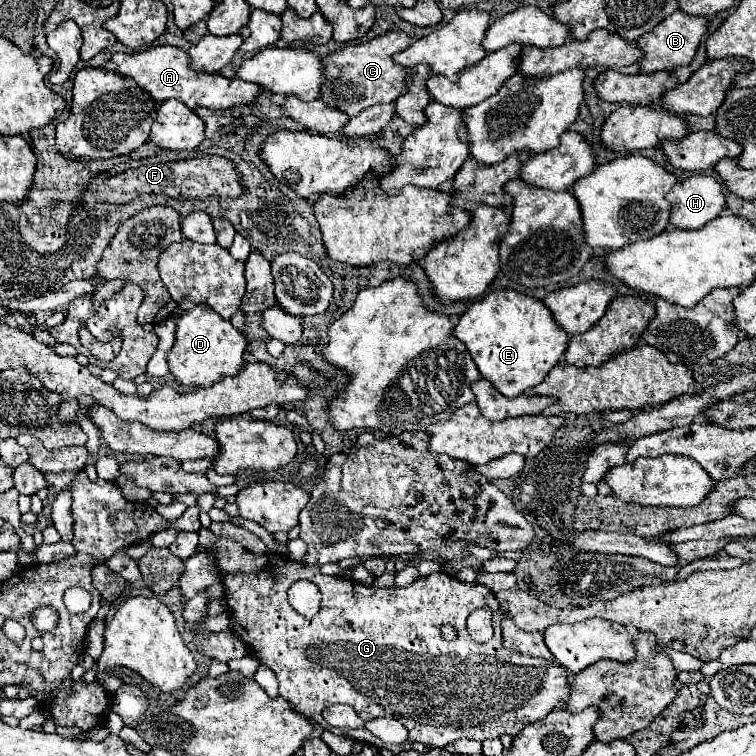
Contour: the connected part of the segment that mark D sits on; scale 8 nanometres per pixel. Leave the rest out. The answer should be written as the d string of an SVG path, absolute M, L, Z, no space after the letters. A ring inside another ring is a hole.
M196 305L176 319L176 343L168 355L168 367L182 387L208 387L222 377L234 377L244 367L248 341L228 319L216 315L208 305Z

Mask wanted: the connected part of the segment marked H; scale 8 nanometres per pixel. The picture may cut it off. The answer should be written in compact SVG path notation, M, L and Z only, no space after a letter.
M692 175L668 193L672 203L670 225L678 229L700 229L726 209L722 187L710 175Z

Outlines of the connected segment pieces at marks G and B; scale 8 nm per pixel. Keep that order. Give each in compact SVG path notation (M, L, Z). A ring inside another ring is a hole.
M218 537L218 543L212 549L198 547L198 551L210 553L220 571L224 585L224 605L228 607L228 617L232 621L230 631L242 639L244 647L252 657L256 657L262 665L274 671L280 683L280 697L288 699L298 711L302 711L314 723L320 723L324 729L336 735L370 743L380 749L384 747L392 753L412 749L414 741L420 741L428 747L444 749L446 745L462 737L478 741L502 735L514 737L522 731L524 725L544 719L556 707L564 707L564 703L570 697L568 669L546 659L512 653L502 645L500 621L504 617L504 611L494 593L480 583L462 583L456 577L438 571L428 577L416 579L408 587L378 589L338 575L324 575L318 565L300 565L298 561L286 555L256 555L244 549L238 541L228 537ZM298 579L318 583L322 603L320 611L314 617L300 615L290 607L286 599L286 591ZM484 605L494 609L494 641L476 643L466 631L466 617L474 609ZM444 625L452 625L456 629L454 641L446 641L442 637ZM336 703L354 707L354 711L364 723L378 717L398 719L408 729L408 741L402 745L386 745L378 737L374 737L366 727L330 727L324 721L322 711Z
M674 11L668 15L662 23L658 23L650 33L644 33L636 45L644 51L644 57L640 59L640 71L644 73L654 73L660 69L672 71L680 65L688 65L700 45L700 39L708 31L708 19L704 17L690 17L684 11Z

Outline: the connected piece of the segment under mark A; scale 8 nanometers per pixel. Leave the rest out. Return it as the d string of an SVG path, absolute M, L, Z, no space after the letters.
M150 47L138 53L114 53L112 59L104 65L108 71L116 71L120 75L132 77L142 89L146 89L156 101L178 99L186 103L190 109L208 107L208 109L232 109L236 105L254 103L262 93L262 87L256 83L248 83L242 79L228 79L220 73L196 71L190 67L190 57L186 51L178 47Z

